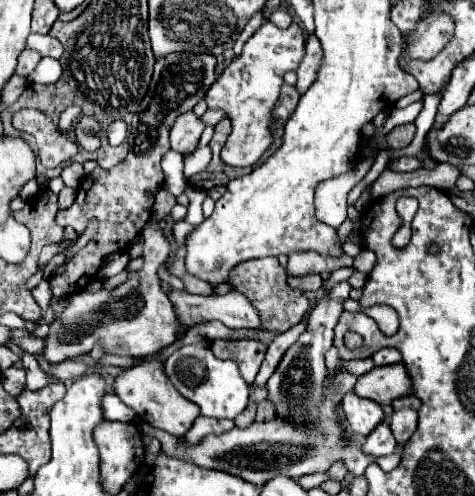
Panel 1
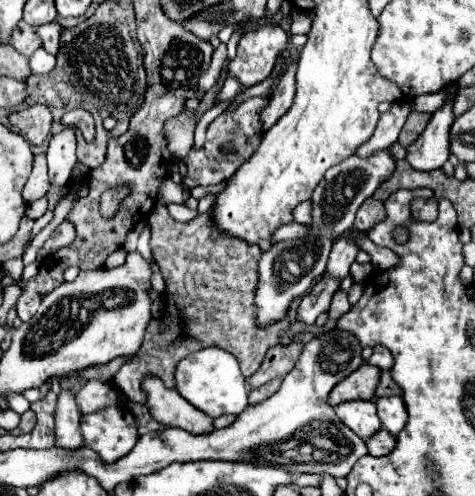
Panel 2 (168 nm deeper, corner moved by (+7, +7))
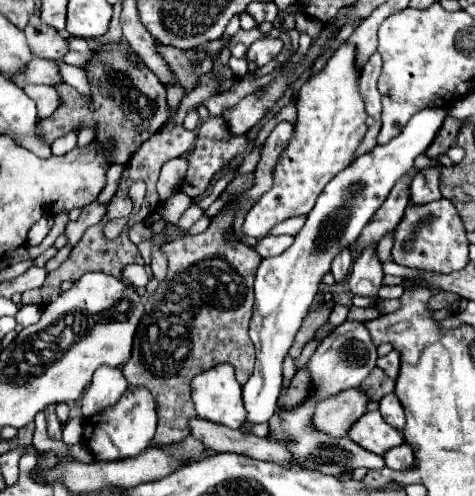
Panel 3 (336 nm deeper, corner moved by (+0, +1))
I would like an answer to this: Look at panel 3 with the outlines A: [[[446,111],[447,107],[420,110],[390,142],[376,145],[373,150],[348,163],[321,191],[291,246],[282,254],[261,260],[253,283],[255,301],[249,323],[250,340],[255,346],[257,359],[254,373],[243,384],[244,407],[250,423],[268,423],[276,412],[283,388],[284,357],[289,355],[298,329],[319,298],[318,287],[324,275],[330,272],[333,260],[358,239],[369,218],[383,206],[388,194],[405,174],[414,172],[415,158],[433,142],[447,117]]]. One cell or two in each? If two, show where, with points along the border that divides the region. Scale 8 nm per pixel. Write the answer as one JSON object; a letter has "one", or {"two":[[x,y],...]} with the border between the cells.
{"A":"one"}

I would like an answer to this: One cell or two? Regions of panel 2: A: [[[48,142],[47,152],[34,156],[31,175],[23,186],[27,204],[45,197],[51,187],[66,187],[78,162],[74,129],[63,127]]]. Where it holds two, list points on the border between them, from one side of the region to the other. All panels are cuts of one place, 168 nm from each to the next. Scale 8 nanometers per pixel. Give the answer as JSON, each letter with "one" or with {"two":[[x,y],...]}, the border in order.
{"A":{"two":[[46,153],[48,179],[52,186]]}}

